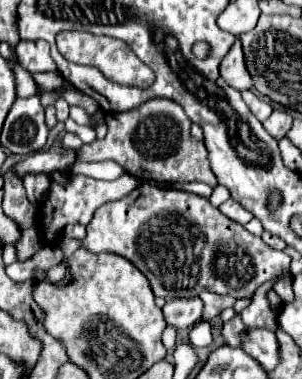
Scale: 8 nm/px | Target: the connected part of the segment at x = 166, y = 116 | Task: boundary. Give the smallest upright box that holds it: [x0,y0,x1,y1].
[77,97,217,187]

